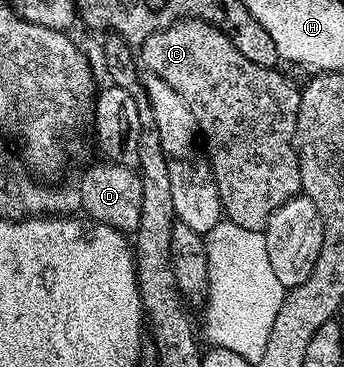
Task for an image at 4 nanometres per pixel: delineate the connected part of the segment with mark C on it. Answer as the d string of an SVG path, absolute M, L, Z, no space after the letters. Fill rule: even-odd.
M187 17L184 21L176 21L175 24L171 27L167 27L163 31L155 31L155 35L148 37L148 39L139 46L139 61L140 64L142 61L142 63L146 65L144 68L148 70L148 72L154 73L159 79L163 79L163 83L168 83L175 91L175 95L179 95L187 102L187 107L191 107L191 115L195 115L198 134L203 138L203 145L205 141L205 149L209 152L209 165L213 168L211 179L219 191L219 199L221 200L224 216L231 223L235 223L239 227L264 230L270 215L283 203L287 203L287 199L296 197L301 193L299 159L297 158L297 148L293 146L295 123L299 119L300 88L298 88L296 84L293 86L292 83L280 73L280 68L251 63L251 59L239 55L239 47L235 47L235 43L231 43L231 39L225 34L224 29L215 25L209 25L207 22L202 21L200 17Z

